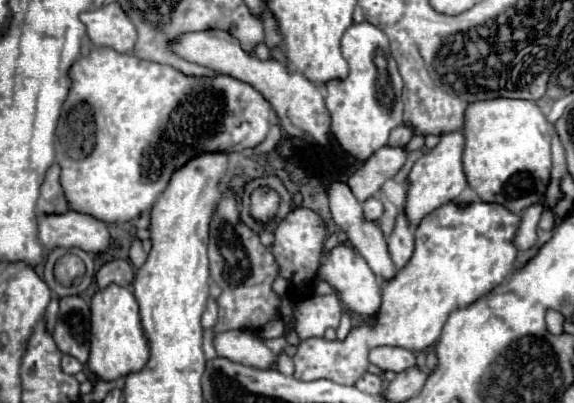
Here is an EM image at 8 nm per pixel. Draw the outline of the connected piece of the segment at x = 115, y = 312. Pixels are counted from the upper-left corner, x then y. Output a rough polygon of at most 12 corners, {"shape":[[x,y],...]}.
{"shape":[[133,293],[91,301],[87,367],[103,381],[137,373],[149,341]]}

